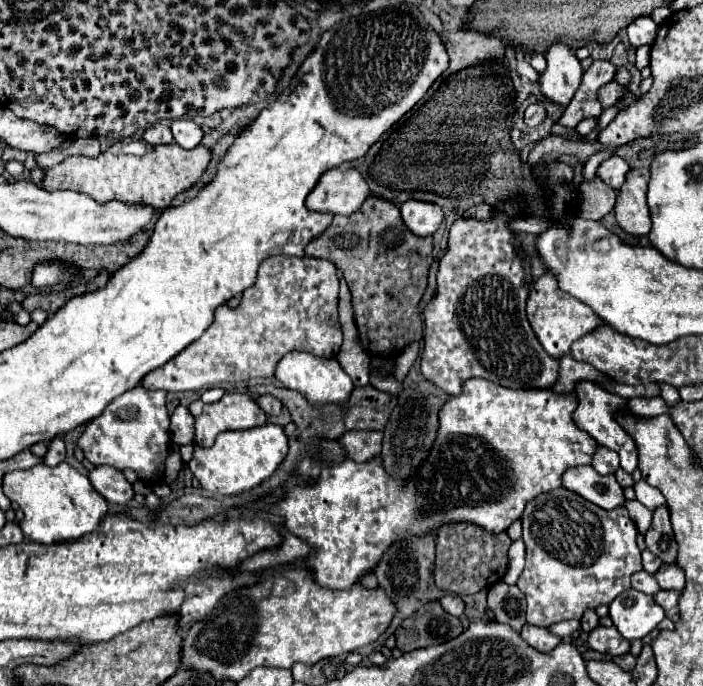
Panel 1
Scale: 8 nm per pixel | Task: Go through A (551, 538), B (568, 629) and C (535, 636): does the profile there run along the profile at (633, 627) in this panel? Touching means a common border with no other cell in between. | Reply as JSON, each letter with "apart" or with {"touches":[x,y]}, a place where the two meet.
{"A":{"touches":[617,595]},"B":"apart","C":"apart"}

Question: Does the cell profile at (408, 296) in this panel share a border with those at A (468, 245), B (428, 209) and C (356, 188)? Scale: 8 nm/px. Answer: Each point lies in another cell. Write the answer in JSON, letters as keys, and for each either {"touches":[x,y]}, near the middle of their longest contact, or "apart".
{"A":{"touches":[422,326]},"B":{"touches":[408,227]},"C":{"touches":[354,211]}}

